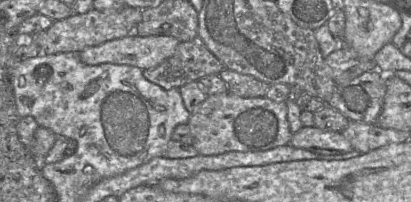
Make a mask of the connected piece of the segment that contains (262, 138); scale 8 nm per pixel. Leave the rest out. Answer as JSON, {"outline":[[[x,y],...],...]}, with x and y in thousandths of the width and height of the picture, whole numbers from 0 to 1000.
{"outline":[[[550,455],[504,475],[472,545],[455,614],[470,673],[470,723],[484,767],[533,767],[560,748],[620,752],[647,748],[703,713],[713,658],[698,584],[696,505],[669,505],[647,475],[591,485]]]}

